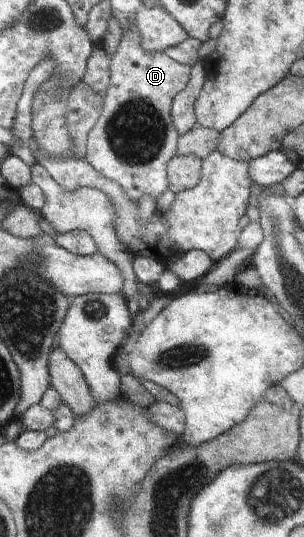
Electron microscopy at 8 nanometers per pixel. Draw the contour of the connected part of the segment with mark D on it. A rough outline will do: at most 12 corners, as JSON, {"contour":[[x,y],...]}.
{"contour":[[123,29],[85,161],[136,202],[169,189],[192,67]]}

